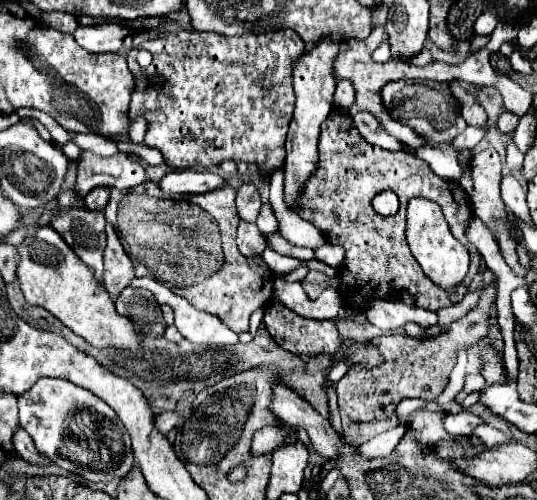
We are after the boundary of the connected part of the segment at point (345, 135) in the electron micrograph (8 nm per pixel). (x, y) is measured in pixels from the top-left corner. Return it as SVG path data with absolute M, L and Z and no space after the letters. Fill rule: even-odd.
M334 109L332 115L324 121L320 167L308 181L298 207L302 209L302 219L326 231L330 243L342 245L346 249L344 269L340 269L340 291L344 295L344 301L356 303L358 307L364 307L374 299L388 299L408 291L416 297L416 303L420 307L436 311L440 307L462 301L468 285L472 283L472 277L478 273L480 253L464 233L468 221L472 219L472 205L468 203L468 195L462 185L456 181L454 199L454 181L440 179L424 161L412 155L406 155L402 151L392 153L384 151L382 147L370 145L352 125L352 117L344 115L342 109ZM382 191L394 191L400 199L400 211L394 217L384 217L372 207L372 199ZM410 197L426 197L442 207L452 235L460 237L458 241L470 253L466 285L458 285L454 291L440 289L424 275L420 263L410 253L410 247L406 243L406 203ZM346 291L352 291L354 295L346 299Z

